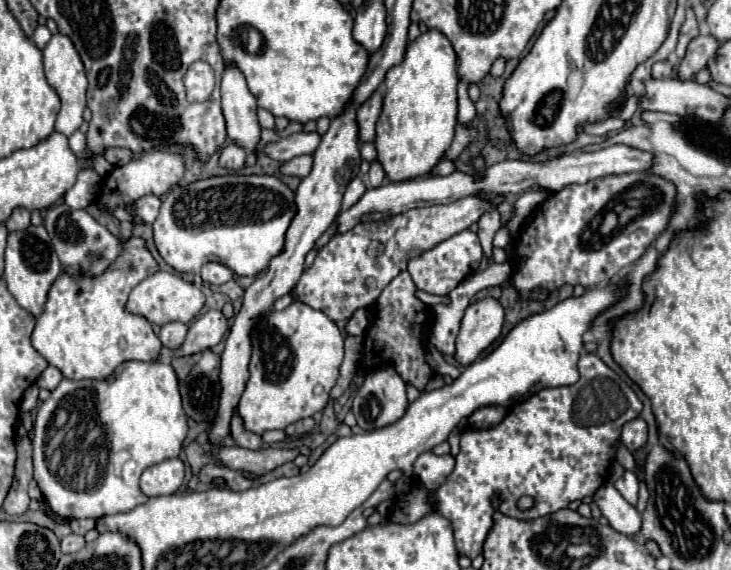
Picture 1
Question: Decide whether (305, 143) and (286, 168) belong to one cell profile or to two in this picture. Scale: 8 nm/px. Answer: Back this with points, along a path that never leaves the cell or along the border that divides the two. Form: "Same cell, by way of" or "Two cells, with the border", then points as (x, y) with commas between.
Two cells, with the border (282, 162), (287, 162), (288, 160), (292, 160), (292, 158), (297, 158), (298, 156), (313, 155)

